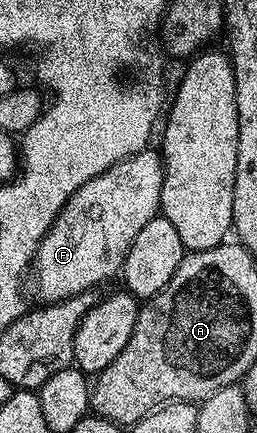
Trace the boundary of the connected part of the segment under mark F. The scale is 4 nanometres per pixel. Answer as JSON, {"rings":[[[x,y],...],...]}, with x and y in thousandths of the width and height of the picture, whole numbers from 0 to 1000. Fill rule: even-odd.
{"rings":[[[576,339],[482,372],[463,372],[346,423],[331,423],[261,460],[253,478],[222,497],[136,582],[128,640],[136,630],[136,667],[152,674],[156,697],[253,695],[366,670],[366,658],[424,647],[444,630],[451,637],[475,624],[502,589],[502,570],[518,570],[518,552],[533,552],[549,524],[564,524],[564,515],[580,515],[580,506],[595,506],[623,490],[634,365],[595,346],[599,342]]]}

